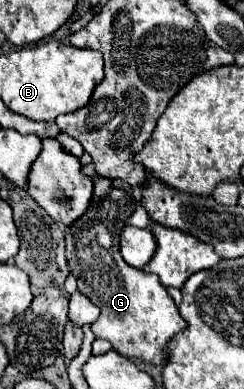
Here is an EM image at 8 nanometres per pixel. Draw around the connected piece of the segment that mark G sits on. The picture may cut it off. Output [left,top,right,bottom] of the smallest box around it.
[66,163,186,366]

